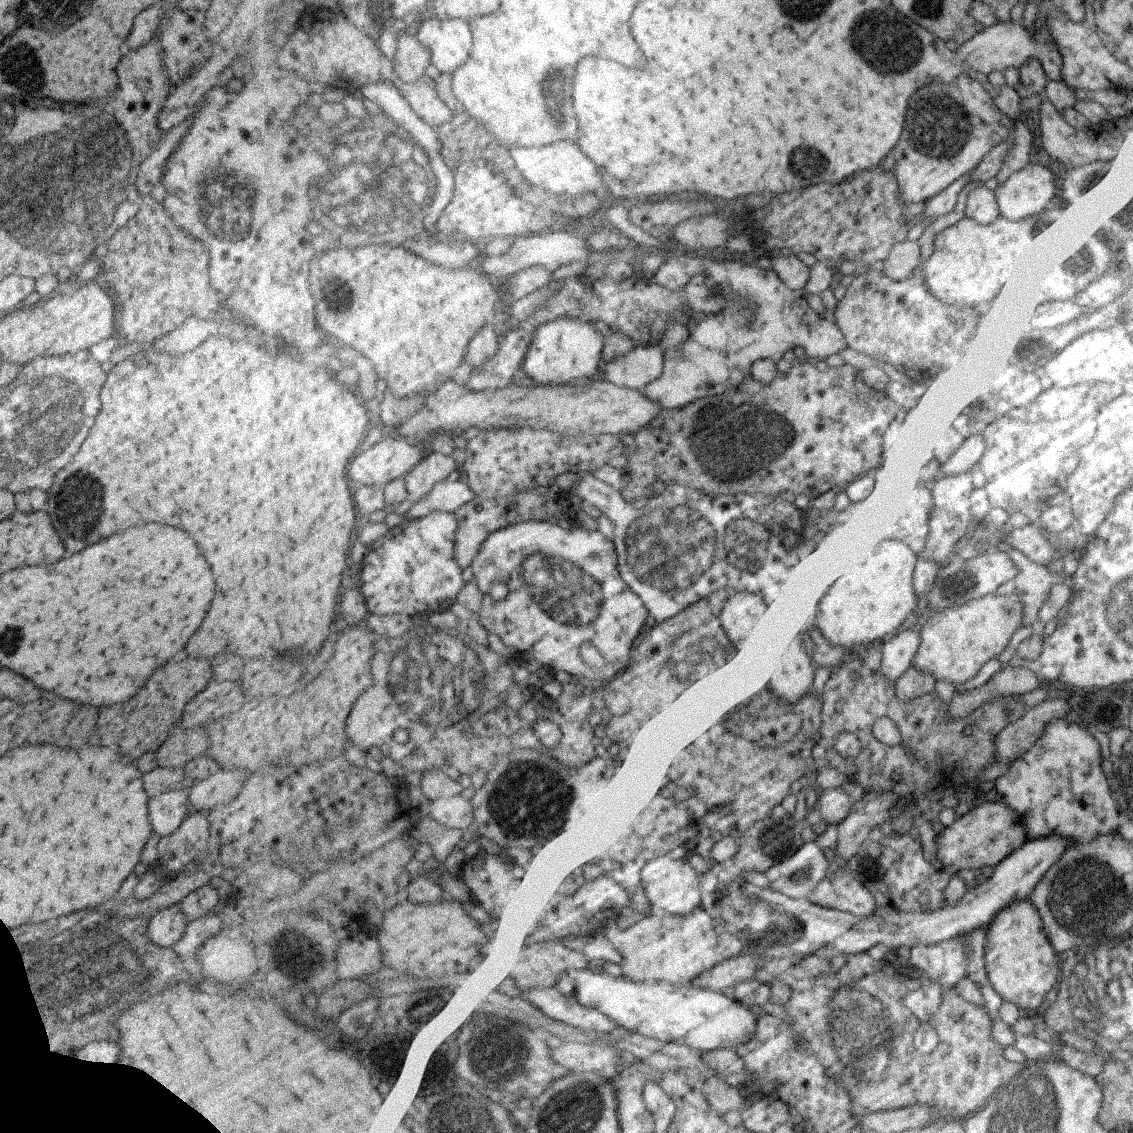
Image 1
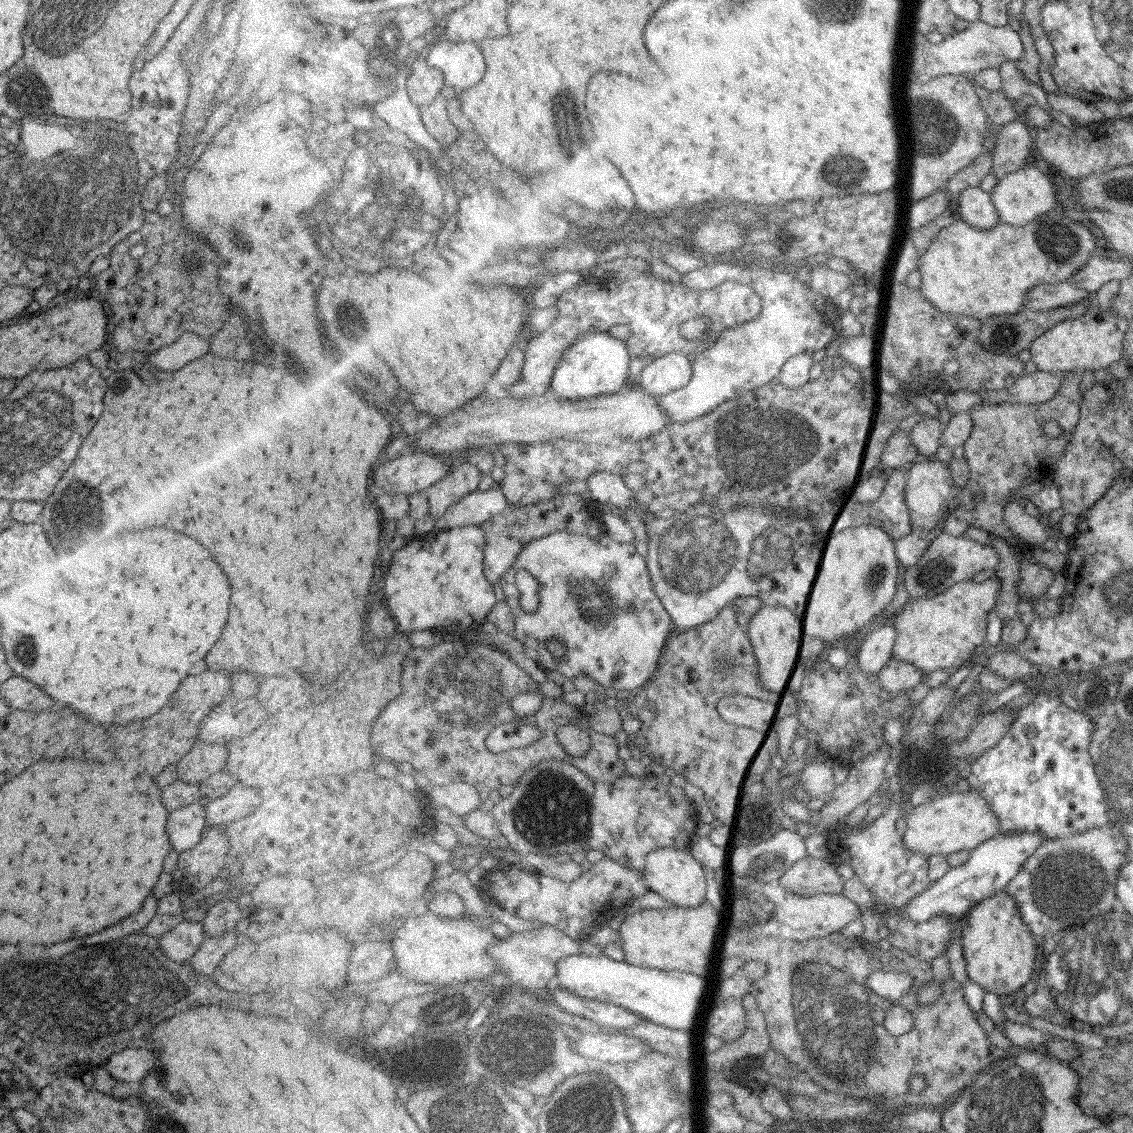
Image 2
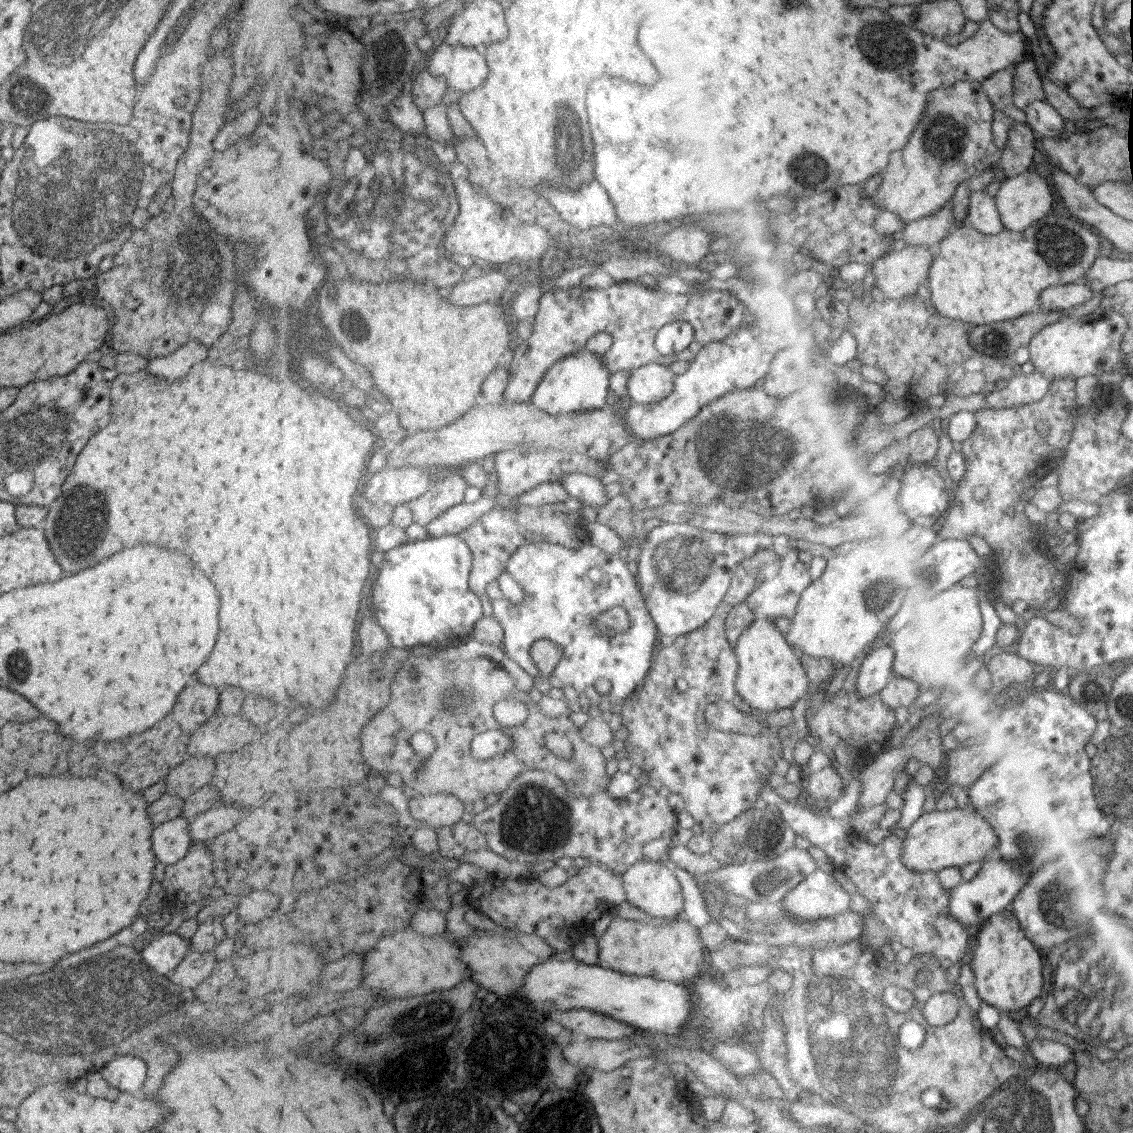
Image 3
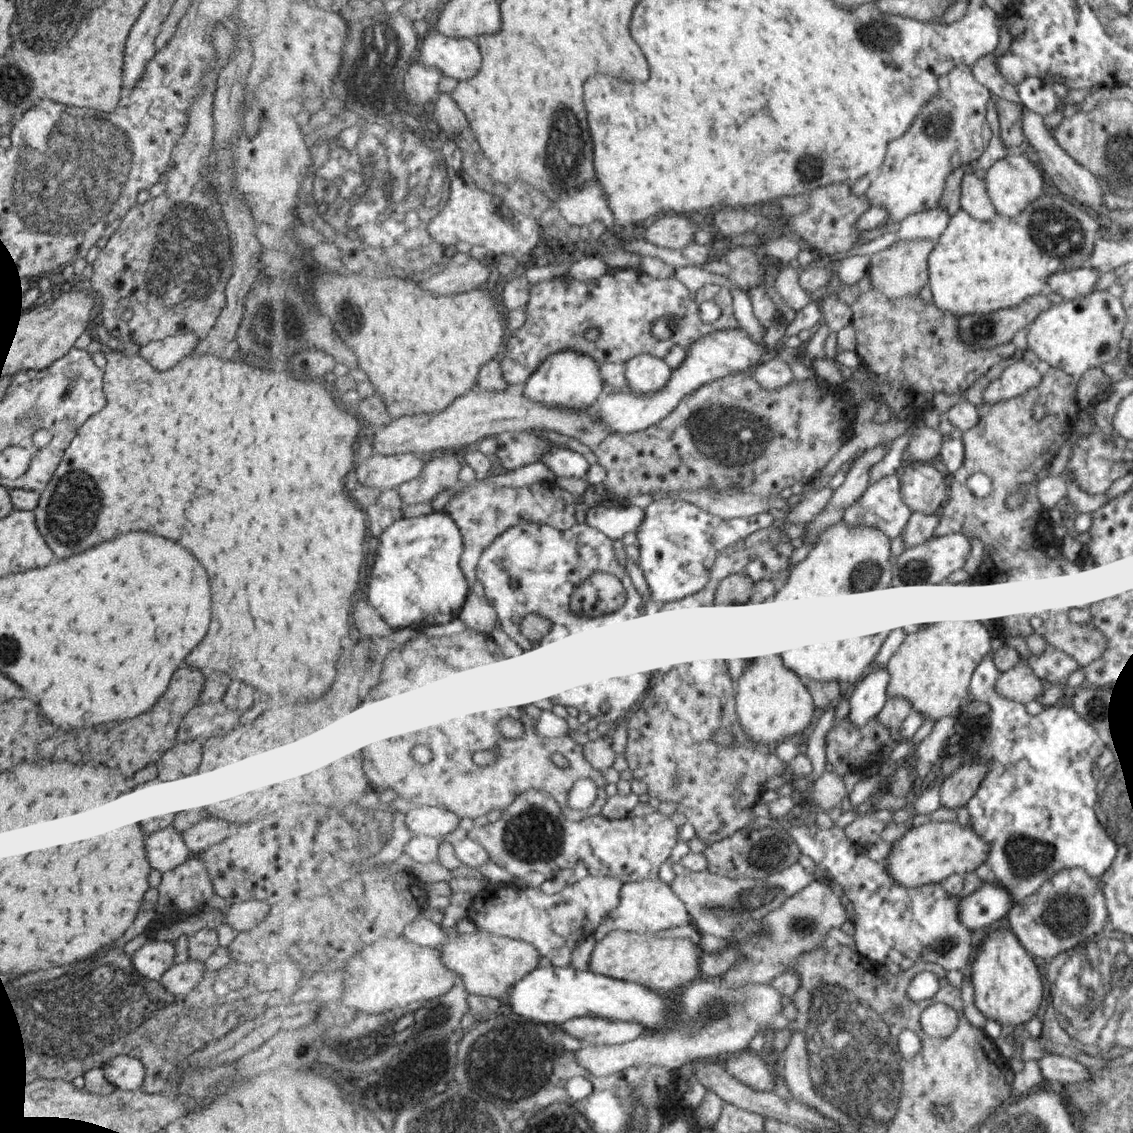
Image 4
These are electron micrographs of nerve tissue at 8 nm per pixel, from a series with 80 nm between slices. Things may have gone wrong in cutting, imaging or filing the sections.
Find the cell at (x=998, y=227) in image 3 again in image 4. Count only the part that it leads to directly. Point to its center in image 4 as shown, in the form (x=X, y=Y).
(x=974, y=199)

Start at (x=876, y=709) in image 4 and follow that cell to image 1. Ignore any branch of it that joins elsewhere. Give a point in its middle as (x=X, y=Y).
(x=900, y=654)

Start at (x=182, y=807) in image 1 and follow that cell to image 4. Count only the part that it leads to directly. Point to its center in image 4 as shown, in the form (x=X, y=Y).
(x=166, y=849)

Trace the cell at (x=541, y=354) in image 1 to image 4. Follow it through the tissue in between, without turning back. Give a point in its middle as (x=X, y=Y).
(x=572, y=379)

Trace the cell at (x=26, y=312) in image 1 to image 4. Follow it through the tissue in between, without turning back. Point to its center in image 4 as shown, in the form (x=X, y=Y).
(x=32, y=341)

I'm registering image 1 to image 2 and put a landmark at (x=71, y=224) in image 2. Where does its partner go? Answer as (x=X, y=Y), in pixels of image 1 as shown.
(x=65, y=211)

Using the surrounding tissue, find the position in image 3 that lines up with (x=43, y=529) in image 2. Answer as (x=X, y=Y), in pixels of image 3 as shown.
(x=49, y=530)

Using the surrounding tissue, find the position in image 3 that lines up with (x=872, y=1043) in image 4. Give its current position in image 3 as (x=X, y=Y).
(x=872, y=1035)

